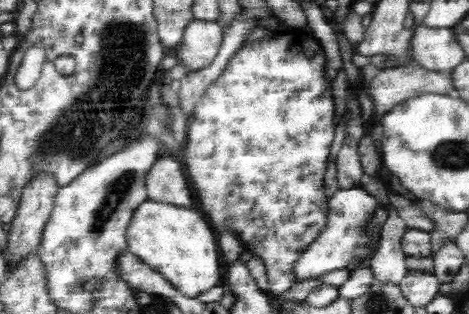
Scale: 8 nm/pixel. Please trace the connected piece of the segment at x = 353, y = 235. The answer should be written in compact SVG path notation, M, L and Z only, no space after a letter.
M362 186L338 189L328 200L328 221L326 227L318 234L318 238L300 254L294 262L292 271L294 277L303 281L307 278L316 278L332 270L347 268L347 264L354 262L354 258L366 258L366 250L370 250L370 237L362 233L362 228L371 222L375 210L380 204Z

